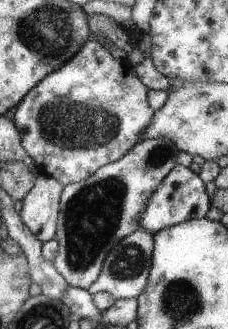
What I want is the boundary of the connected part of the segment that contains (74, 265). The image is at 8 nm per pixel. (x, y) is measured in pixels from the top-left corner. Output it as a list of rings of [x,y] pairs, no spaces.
[[[158,136],[145,139],[133,145],[130,151],[126,152],[119,160],[98,168],[85,180],[68,184],[63,188],[57,207],[58,217],[55,220],[54,239],[59,248],[51,264],[70,287],[88,289],[101,272],[102,262],[108,250],[118,240],[139,229],[138,214],[140,210],[144,207],[147,197],[176,165],[178,153],[179,149],[175,143],[166,137]]]

